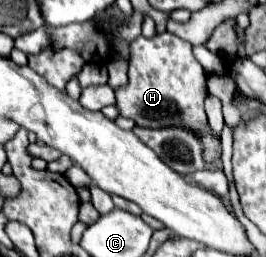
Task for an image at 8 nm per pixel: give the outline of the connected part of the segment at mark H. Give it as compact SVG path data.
M161 33L151 39L139 35L131 43L129 59L129 83L115 91L117 107L123 117L133 119L139 127L159 129L179 125L191 129L199 141L203 141L203 159L207 165L221 159L221 139L213 135L203 101L207 97L207 73L193 55L193 45L173 37L173 33Z

